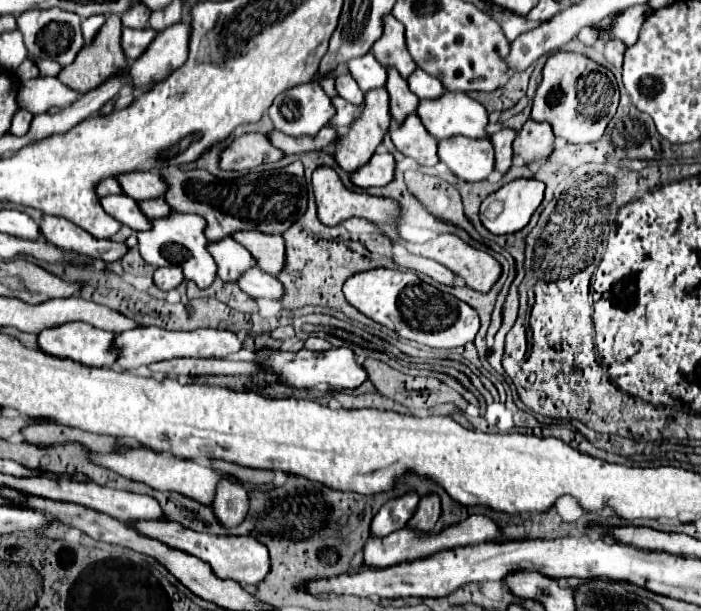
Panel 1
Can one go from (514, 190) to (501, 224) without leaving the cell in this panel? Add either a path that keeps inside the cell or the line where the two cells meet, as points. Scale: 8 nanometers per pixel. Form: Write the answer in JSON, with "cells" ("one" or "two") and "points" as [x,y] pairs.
{"cells":"one","points":[[513,207]]}

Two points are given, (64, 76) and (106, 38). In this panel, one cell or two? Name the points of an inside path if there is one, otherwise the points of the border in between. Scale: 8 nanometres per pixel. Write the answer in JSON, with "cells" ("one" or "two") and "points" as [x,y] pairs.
{"cells":"one","points":[[85,56]]}

